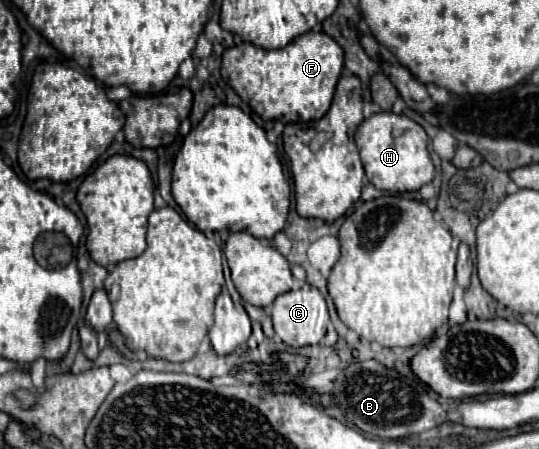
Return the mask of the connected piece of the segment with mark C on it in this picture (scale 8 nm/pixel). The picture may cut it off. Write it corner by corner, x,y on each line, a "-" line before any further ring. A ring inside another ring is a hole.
305,284
299,291
289,291
279,295
273,301
273,329
281,337
283,343
291,347
305,347
305,345
317,345
327,331
329,325
329,312
325,298
320,291

